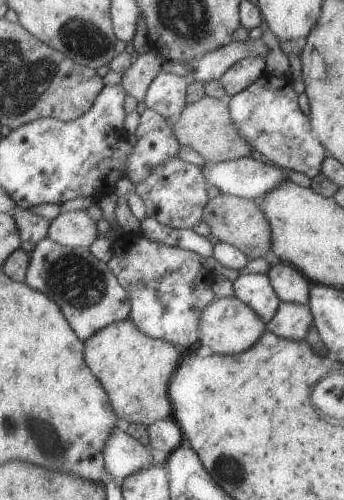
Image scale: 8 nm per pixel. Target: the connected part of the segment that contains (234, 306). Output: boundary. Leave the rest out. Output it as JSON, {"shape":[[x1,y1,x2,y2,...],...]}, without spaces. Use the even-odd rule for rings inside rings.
{"shape":[[236,296,217,298,202,312,199,327,201,345,208,345,214,354,234,355,250,349,266,331,266,322]]}

